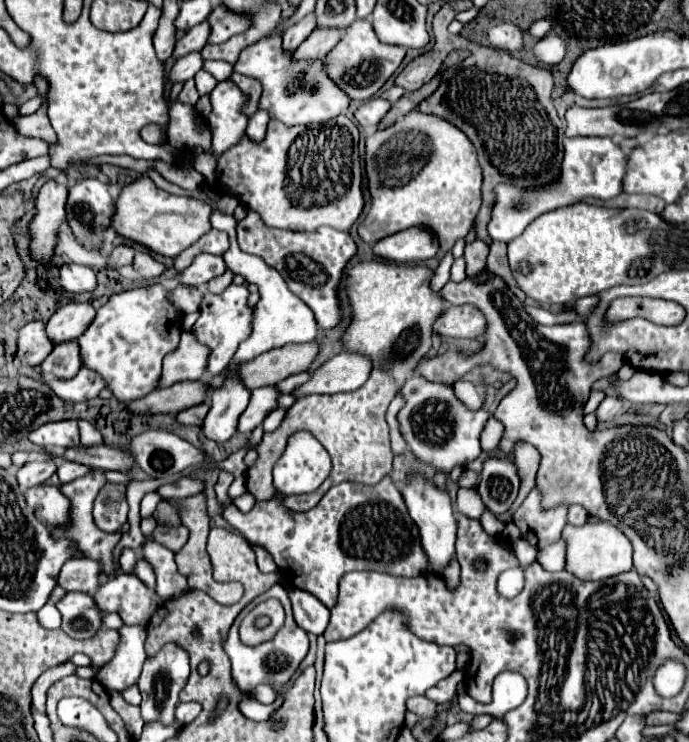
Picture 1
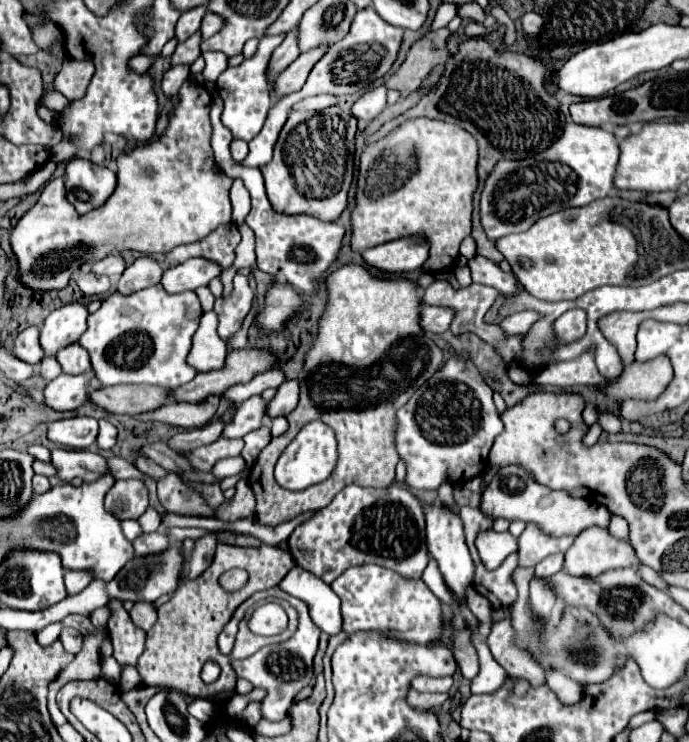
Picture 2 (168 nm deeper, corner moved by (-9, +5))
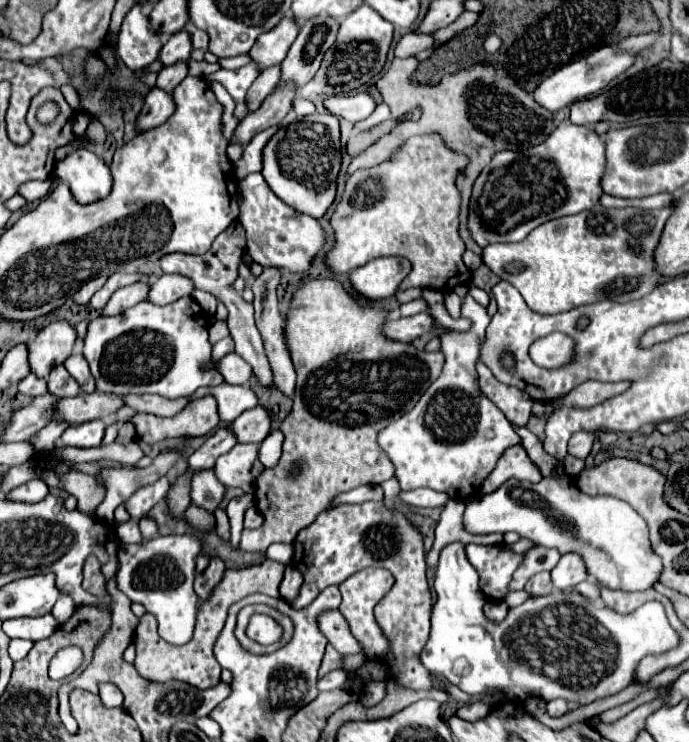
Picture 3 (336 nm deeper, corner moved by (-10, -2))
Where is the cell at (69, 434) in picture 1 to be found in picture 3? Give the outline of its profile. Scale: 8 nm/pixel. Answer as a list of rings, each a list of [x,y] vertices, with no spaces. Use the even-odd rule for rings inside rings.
[[[88,421],[88,423],[80,423],[74,427],[68,427],[62,433],[62,443],[70,445],[70,447],[98,447],[102,443],[104,437],[104,421]]]

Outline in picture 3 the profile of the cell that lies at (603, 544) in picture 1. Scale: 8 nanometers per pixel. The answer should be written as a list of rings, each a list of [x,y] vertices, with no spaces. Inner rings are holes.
[[[568,553],[560,557],[558,565],[550,571],[550,575],[556,589],[570,589],[580,581],[586,581],[586,565],[580,555]]]

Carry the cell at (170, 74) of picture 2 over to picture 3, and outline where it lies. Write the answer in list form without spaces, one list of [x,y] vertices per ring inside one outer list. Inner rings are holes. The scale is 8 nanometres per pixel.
[[[154,87],[146,99],[144,99],[144,107],[136,119],[136,129],[142,133],[142,131],[150,131],[150,129],[156,129],[160,127],[174,111],[174,101],[172,101],[172,95]]]

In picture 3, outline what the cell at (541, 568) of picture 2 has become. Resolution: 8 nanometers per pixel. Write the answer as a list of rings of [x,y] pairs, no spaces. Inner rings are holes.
[[[540,573],[540,575],[534,575],[528,583],[526,583],[526,587],[524,587],[524,591],[528,591],[530,595],[548,595],[548,593],[552,593],[552,581],[550,581],[550,573]]]

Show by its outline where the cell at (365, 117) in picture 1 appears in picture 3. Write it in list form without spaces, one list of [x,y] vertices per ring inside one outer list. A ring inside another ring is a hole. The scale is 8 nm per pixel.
[[[360,91],[356,95],[340,93],[340,95],[326,97],[324,107],[336,117],[344,117],[346,121],[356,123],[360,119],[366,119],[376,109],[376,103],[366,91]]]

